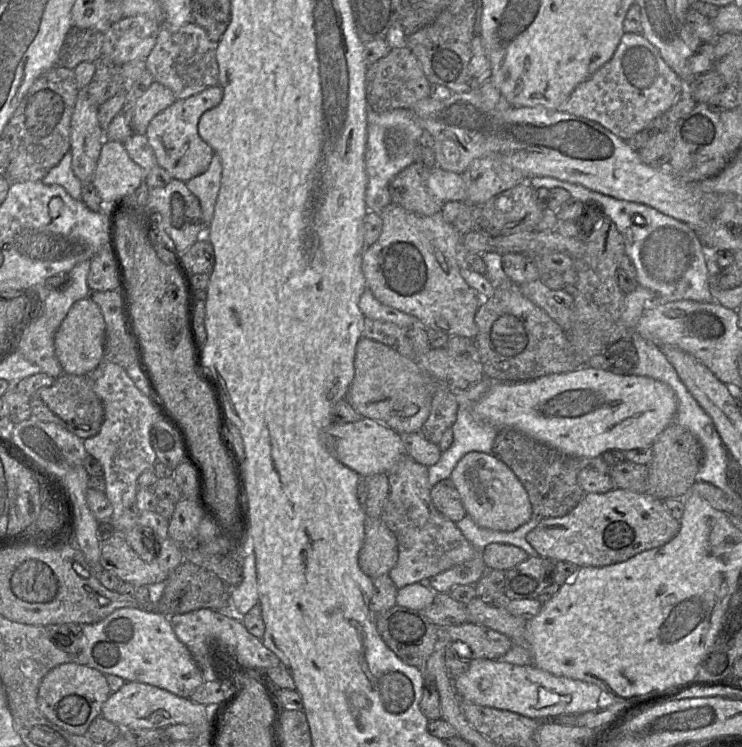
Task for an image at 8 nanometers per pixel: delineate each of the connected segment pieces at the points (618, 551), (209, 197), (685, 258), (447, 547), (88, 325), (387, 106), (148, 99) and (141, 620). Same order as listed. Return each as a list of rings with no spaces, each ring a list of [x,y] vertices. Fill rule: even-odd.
[[[614,488],[606,493],[586,493],[568,514],[561,517],[543,518],[527,534],[526,539],[540,557],[554,562],[570,562],[578,567],[603,567],[624,562],[645,550],[662,546],[672,540],[679,529],[680,521],[670,514],[663,500],[648,493]]]
[[[214,154],[208,169],[204,173],[185,182],[187,188],[200,202],[205,227],[208,227],[213,218],[216,200],[220,190],[221,178],[221,161],[219,156]]]
[[[536,176],[525,181],[534,189],[546,187],[550,190],[561,187],[582,203],[590,201],[599,203],[603,207],[605,216],[614,222],[623,236],[625,254],[633,261],[638,285],[657,292],[663,297],[664,304],[680,300],[716,302],[710,293],[703,244],[696,232],[686,223],[648,205],[617,199],[557,178]]]
[[[411,457],[402,459],[389,475],[389,495],[385,500],[381,520],[395,534],[398,542],[398,560],[388,576],[394,582],[397,589],[418,583],[422,579],[431,578],[458,564],[475,557],[478,552],[468,542],[456,524],[444,517],[434,507],[430,492],[433,485],[428,478],[428,467],[417,463]]]
[[[88,296],[77,301],[54,335],[55,354],[63,373],[89,375],[103,362],[105,322],[99,306]]]
[[[407,47],[391,49],[389,54],[368,66],[365,81],[368,110],[381,113],[395,109],[411,109],[415,103],[429,96],[430,83],[424,75],[417,58]]]
[[[153,82],[142,96],[135,99],[134,133],[145,135],[151,120],[176,100],[170,89],[158,82]]]
[[[152,607],[119,608],[100,622],[81,627],[81,652],[87,657],[87,665],[105,675],[116,675],[126,682],[149,684],[182,698],[189,698],[205,681],[205,674],[177,638],[169,618]]]

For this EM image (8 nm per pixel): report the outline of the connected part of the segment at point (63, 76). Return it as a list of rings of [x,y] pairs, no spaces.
[[[58,65],[34,81],[1,137],[11,144],[10,163],[4,172],[9,181],[41,181],[70,151],[70,123],[78,92],[73,69]]]

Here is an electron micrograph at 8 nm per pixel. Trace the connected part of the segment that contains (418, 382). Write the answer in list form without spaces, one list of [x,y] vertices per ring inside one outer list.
[[[368,338],[356,345],[355,375],[346,399],[363,418],[375,420],[399,435],[420,432],[431,410],[434,378],[418,363]]]

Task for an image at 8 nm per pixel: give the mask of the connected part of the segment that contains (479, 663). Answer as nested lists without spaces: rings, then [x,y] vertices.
[[[472,659],[467,671],[452,681],[463,701],[511,711],[535,720],[580,715],[596,710],[602,692],[596,684],[555,676],[534,665],[513,665],[493,659]]]

